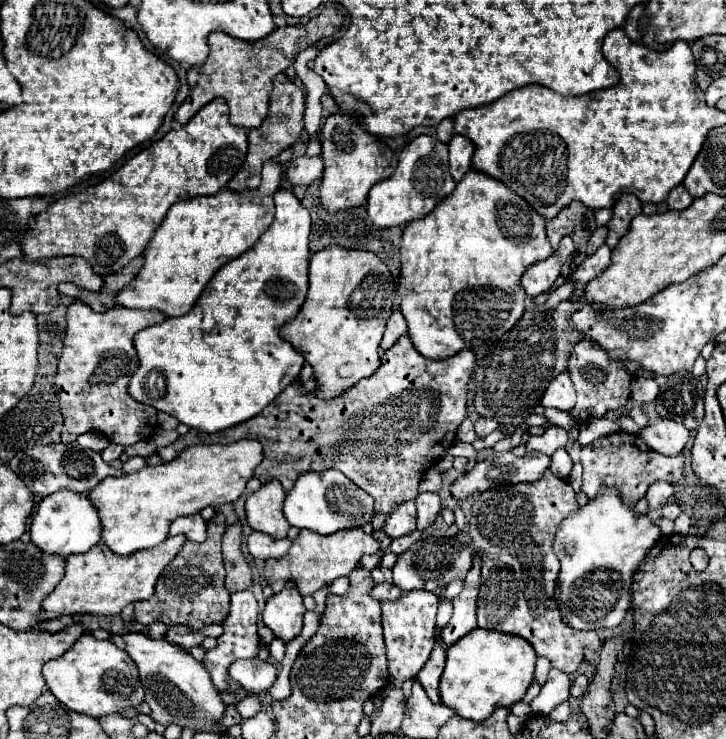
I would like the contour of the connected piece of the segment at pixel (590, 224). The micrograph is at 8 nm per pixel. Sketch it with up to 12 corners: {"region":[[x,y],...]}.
{"region":[[571,202],[553,220],[547,236],[553,248],[567,234],[589,238],[595,212]]}

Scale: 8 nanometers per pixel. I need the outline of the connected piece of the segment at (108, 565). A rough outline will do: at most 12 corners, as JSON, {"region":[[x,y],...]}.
{"region":[[183,534],[127,558],[103,542],[67,558],[43,620],[119,614],[151,598]]}

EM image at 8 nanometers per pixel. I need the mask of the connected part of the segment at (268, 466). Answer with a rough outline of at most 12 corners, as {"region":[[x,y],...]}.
{"region":[[405,334],[333,400],[293,382],[255,418],[157,448],[255,438],[289,492],[337,468],[375,514],[417,498],[467,418],[473,350]]}

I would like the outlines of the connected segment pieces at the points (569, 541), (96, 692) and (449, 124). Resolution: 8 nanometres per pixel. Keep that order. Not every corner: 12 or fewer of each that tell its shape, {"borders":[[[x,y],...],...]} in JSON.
{"borders":[[[613,488],[553,542],[577,630],[619,626],[659,536]],[[83,634],[43,678],[93,718],[143,702],[139,672],[111,640]],[[453,118],[437,124],[433,136],[447,142],[453,136]]]}

